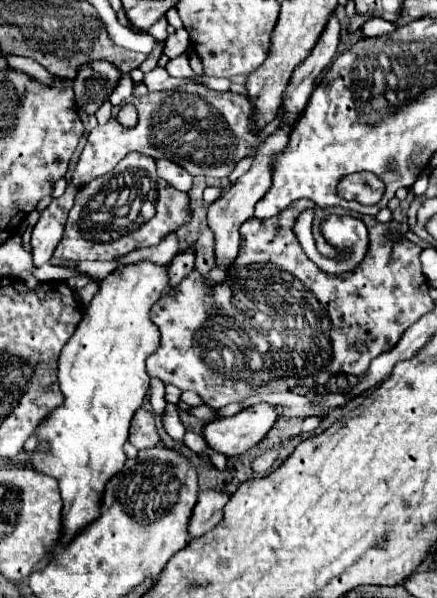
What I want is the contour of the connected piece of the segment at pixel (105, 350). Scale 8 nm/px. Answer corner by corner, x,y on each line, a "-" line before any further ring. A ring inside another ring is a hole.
139,260
117,268
107,274
99,282
99,292
93,296
87,306
83,320
79,322
75,334
69,338
67,346
63,346
59,356
59,388
65,396
65,404
53,410
45,422
43,430
39,430
39,440
49,440
49,454
31,452
33,466
57,478
63,498
63,538
69,542
87,522
95,520
99,514
99,498
103,494
103,486
107,478
117,474
125,464
123,444
129,436
129,422
135,410
143,404
149,392
149,374
145,368
145,360
159,348
159,330
151,322
153,304
167,292
169,284
169,266
155,264
149,260

